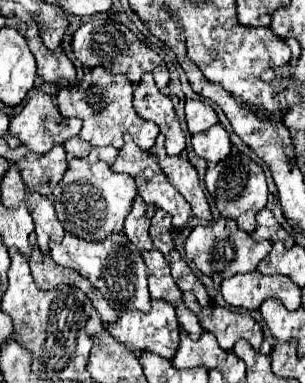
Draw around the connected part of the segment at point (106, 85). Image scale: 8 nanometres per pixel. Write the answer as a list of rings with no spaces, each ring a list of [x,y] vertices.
[[[95,67],[91,69],[81,85],[63,87],[57,95],[57,107],[63,117],[79,117],[83,121],[83,129],[79,137],[93,147],[113,145],[115,149],[123,147],[123,135],[129,133],[133,141],[143,149],[149,151],[155,145],[159,135],[159,127],[135,115],[133,111],[133,85],[125,79],[125,75],[109,75],[109,71]]]

